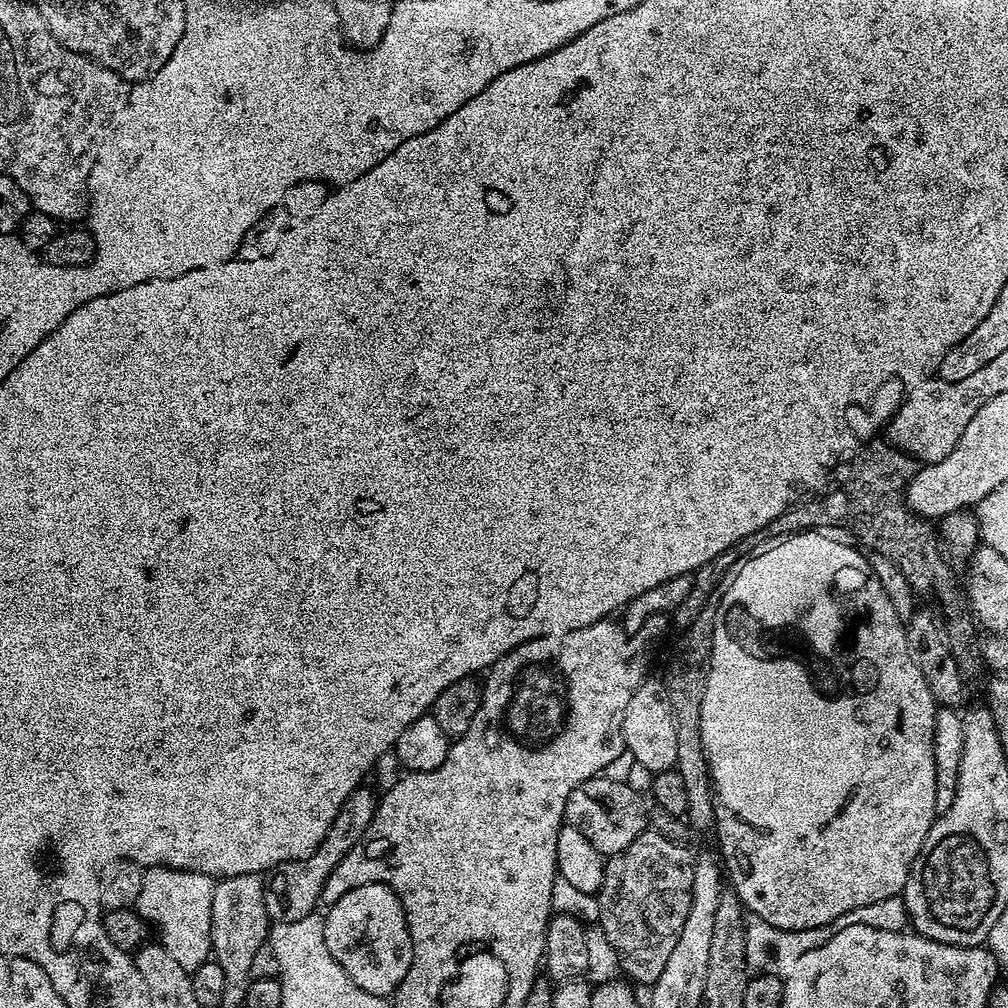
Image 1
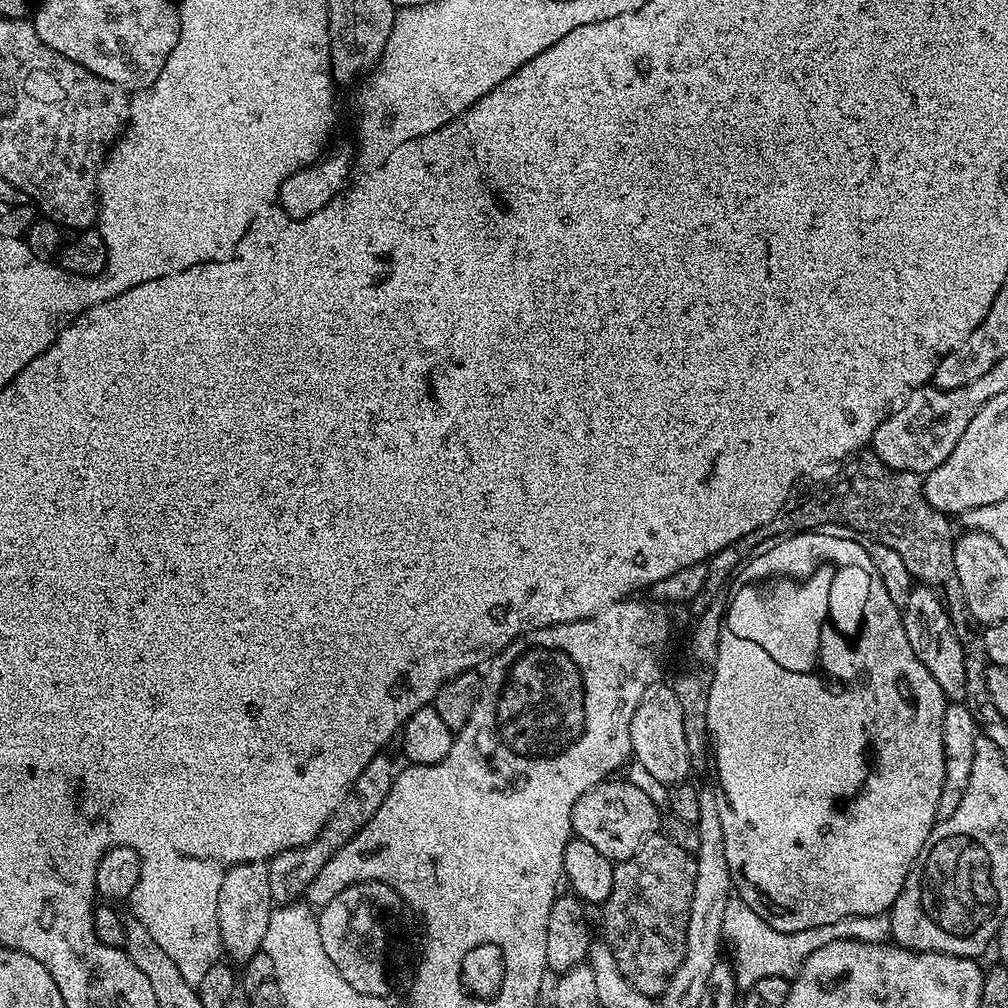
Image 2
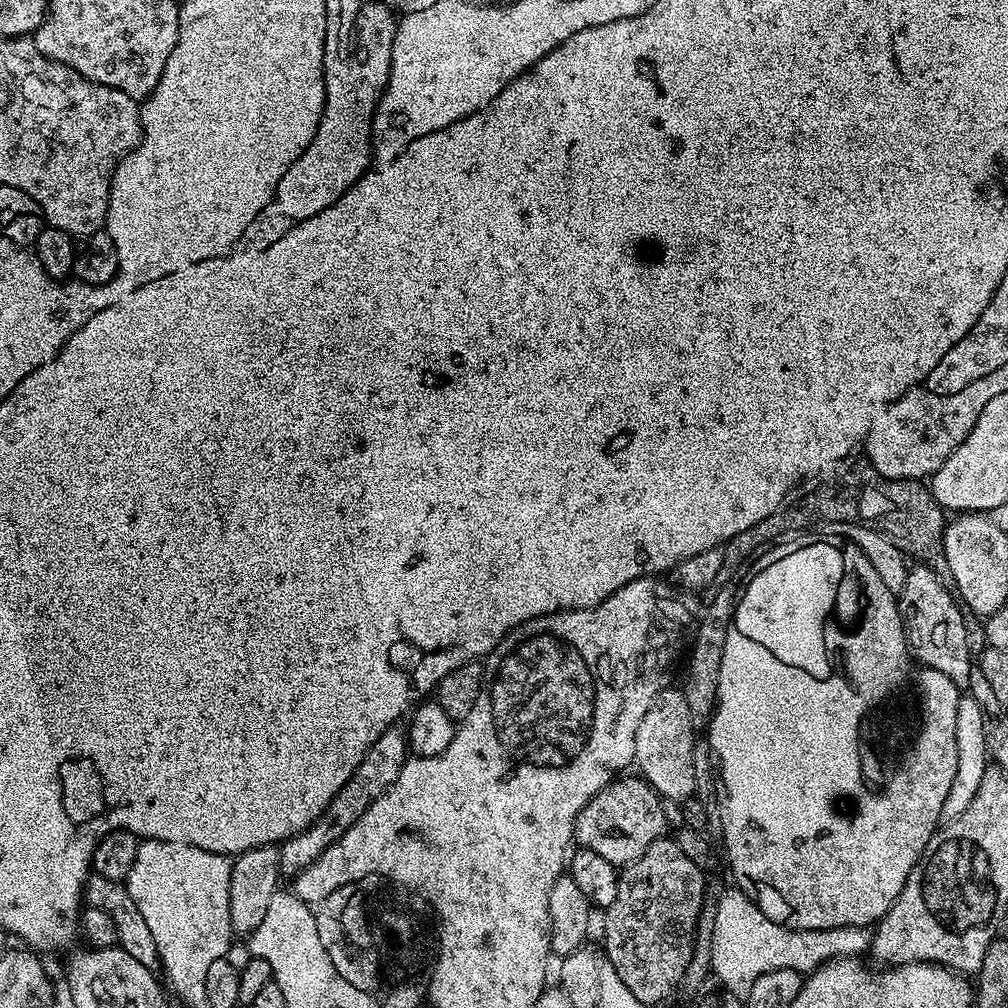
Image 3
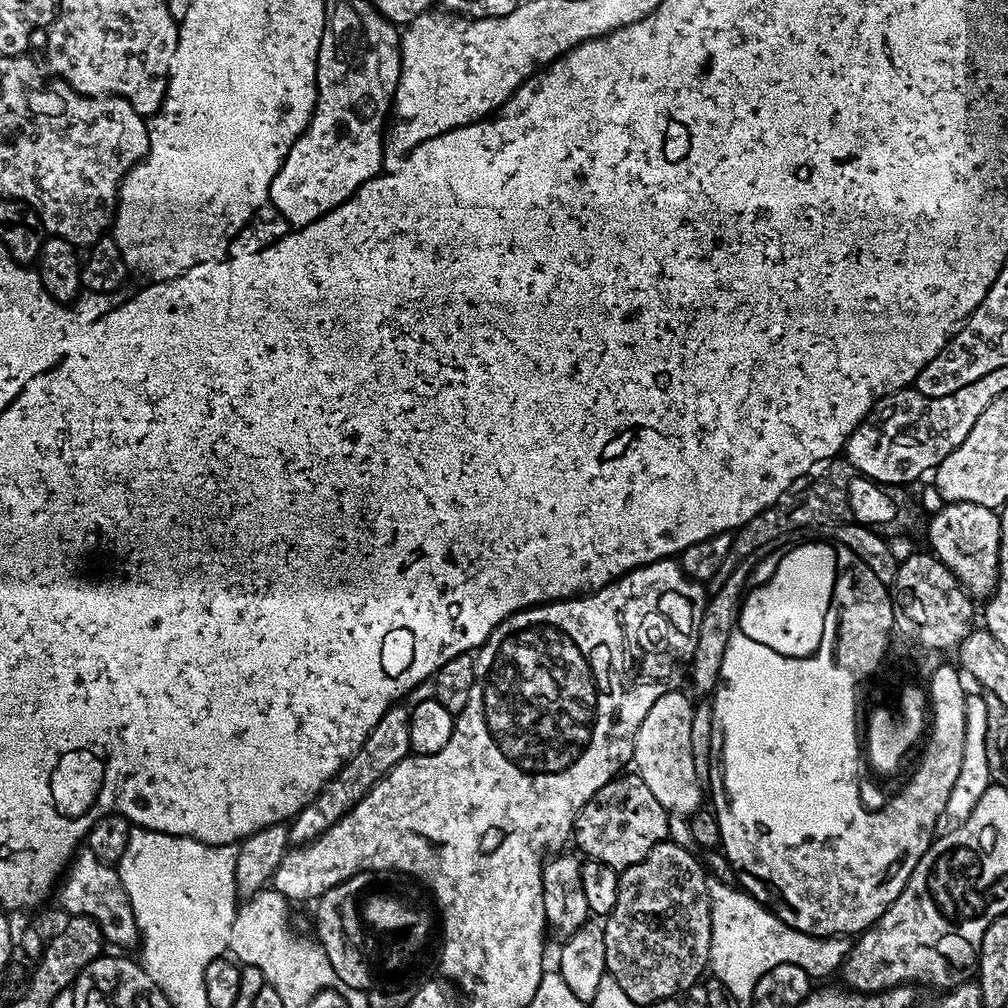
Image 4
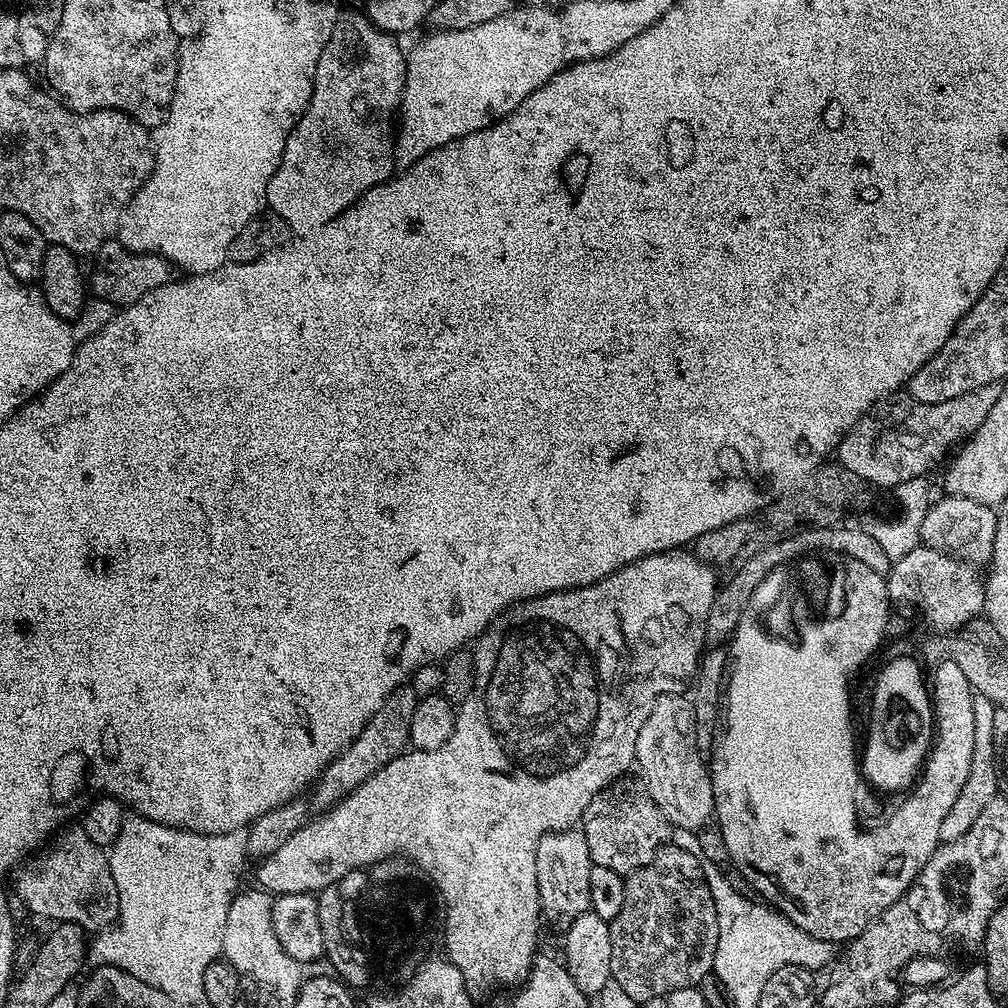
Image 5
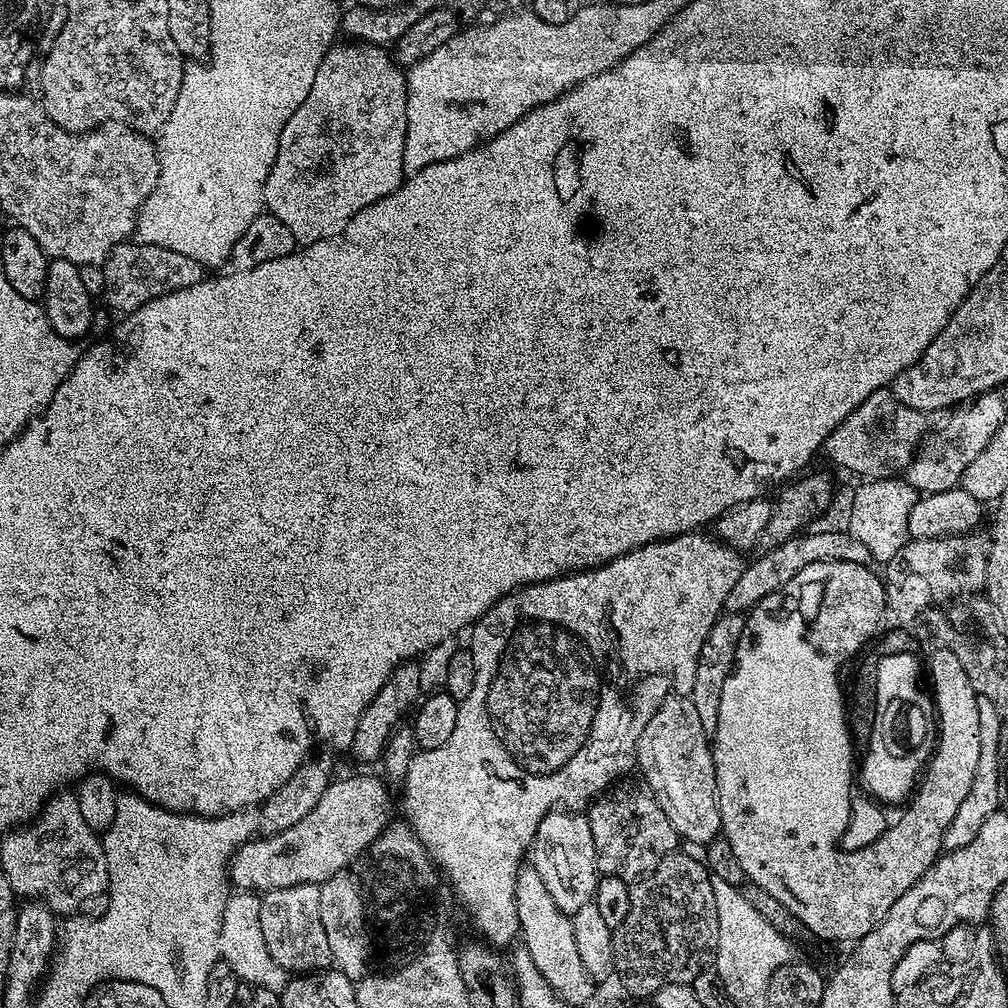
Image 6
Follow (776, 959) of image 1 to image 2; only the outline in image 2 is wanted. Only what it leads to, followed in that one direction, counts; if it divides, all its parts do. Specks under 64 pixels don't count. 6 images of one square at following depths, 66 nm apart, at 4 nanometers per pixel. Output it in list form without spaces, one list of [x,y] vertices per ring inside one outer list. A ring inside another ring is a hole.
[[[739,898],[729,900],[726,906],[726,918],[724,919],[724,935],[727,951],[730,953],[730,965],[732,975],[740,972],[740,948],[745,948],[750,954],[756,952],[800,952],[798,954],[801,961],[810,958],[814,950],[822,950],[822,946],[830,946],[832,942],[839,940],[853,940],[854,942],[866,942],[867,944],[883,944],[889,939],[892,933],[892,922],[887,915],[879,916],[851,916],[842,918],[833,924],[818,926],[811,932],[783,932],[774,930],[750,906],[746,906]]]

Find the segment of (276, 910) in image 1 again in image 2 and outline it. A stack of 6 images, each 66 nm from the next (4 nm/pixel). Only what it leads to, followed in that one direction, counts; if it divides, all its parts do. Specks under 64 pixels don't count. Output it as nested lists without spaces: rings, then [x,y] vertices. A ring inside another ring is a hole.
[[[387,755],[376,756],[366,766],[366,770],[358,774],[358,778],[349,786],[342,802],[338,802],[334,814],[330,814],[320,833],[310,843],[301,848],[279,852],[277,856],[267,861],[270,894],[277,905],[283,906],[299,901],[307,893],[310,882],[318,878],[318,870],[322,870],[322,866],[326,866],[326,862],[330,862],[334,854],[338,854],[338,850],[342,850],[342,846],[346,846],[346,842],[350,842],[350,838],[354,838],[354,834],[358,834],[358,830],[362,830],[362,826],[366,826],[366,822],[370,822],[370,818],[378,814],[378,806],[386,802],[386,794],[390,794],[390,786],[396,779],[397,773],[397,769],[392,768],[391,758]]]

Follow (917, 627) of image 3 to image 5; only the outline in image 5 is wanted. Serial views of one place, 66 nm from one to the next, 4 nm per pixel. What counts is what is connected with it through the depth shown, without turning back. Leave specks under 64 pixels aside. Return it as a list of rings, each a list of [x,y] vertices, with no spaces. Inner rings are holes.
[[[925,546],[911,550],[898,558],[888,569],[888,592],[916,592],[916,600],[928,600],[928,613],[923,615],[926,624],[940,632],[955,633],[957,628],[972,620],[977,609],[982,608],[984,580],[973,565],[956,556]]]

